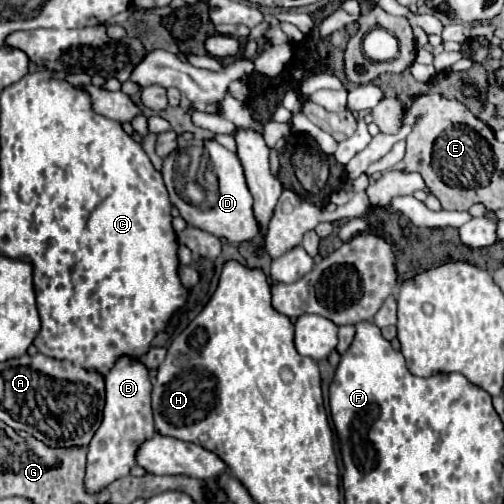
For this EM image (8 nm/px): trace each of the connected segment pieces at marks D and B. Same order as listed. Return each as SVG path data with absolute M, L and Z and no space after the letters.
M187 141L181 149L173 151L163 161L163 181L171 203L179 209L187 225L231 243L247 243L257 237L259 223L253 215L253 195L245 183L243 167L237 155L217 141L203 141L199 147Z
M121 355L115 365L105 373L107 403L103 409L101 427L95 431L87 447L87 473L85 491L99 493L113 481L129 475L131 467L137 465L137 449L155 435L153 413L151 413L151 381L149 369L141 359Z

